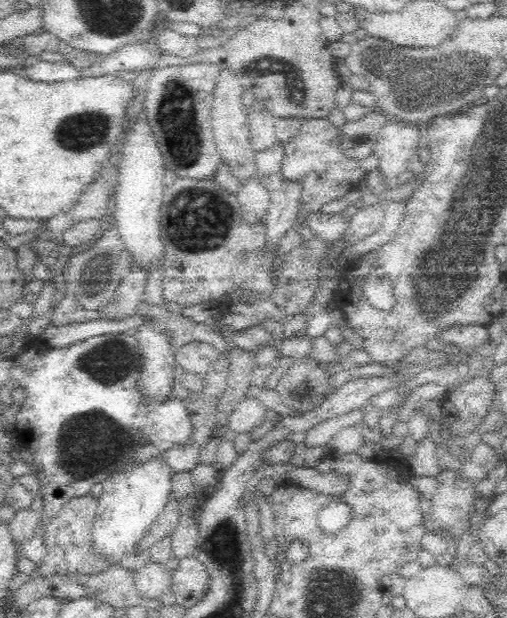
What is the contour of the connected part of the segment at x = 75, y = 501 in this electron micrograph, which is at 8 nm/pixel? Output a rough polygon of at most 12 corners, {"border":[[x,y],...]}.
{"border":[[72,498],[43,528],[35,577],[114,566],[92,550],[98,498]]}

